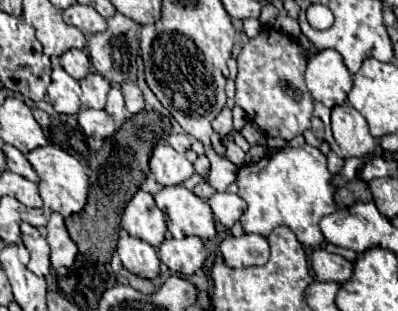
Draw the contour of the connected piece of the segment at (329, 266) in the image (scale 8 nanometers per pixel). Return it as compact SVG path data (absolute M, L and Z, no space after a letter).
M326 250L312 252L310 268L316 274L316 280L330 280L342 284L352 276L352 262L344 260L338 254L330 254Z

